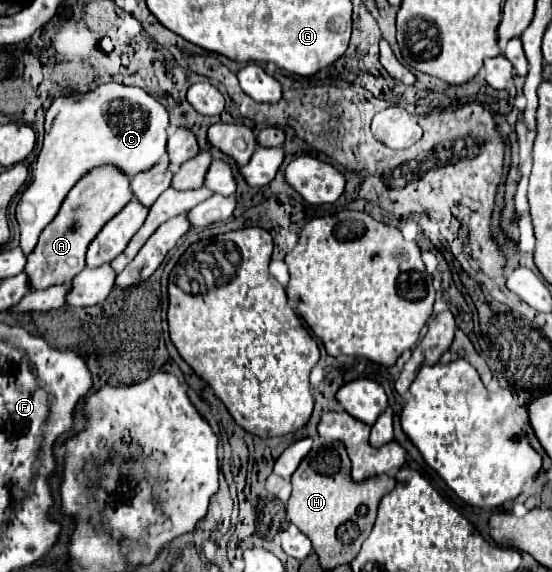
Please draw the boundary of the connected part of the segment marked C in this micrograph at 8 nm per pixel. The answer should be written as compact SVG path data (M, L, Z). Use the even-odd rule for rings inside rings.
M106 83L88 93L56 99L46 113L44 145L34 163L32 181L16 207L22 251L26 255L32 253L42 229L56 217L66 193L92 167L112 163L130 177L154 167L166 153L166 129L168 113L164 105L140 87Z

